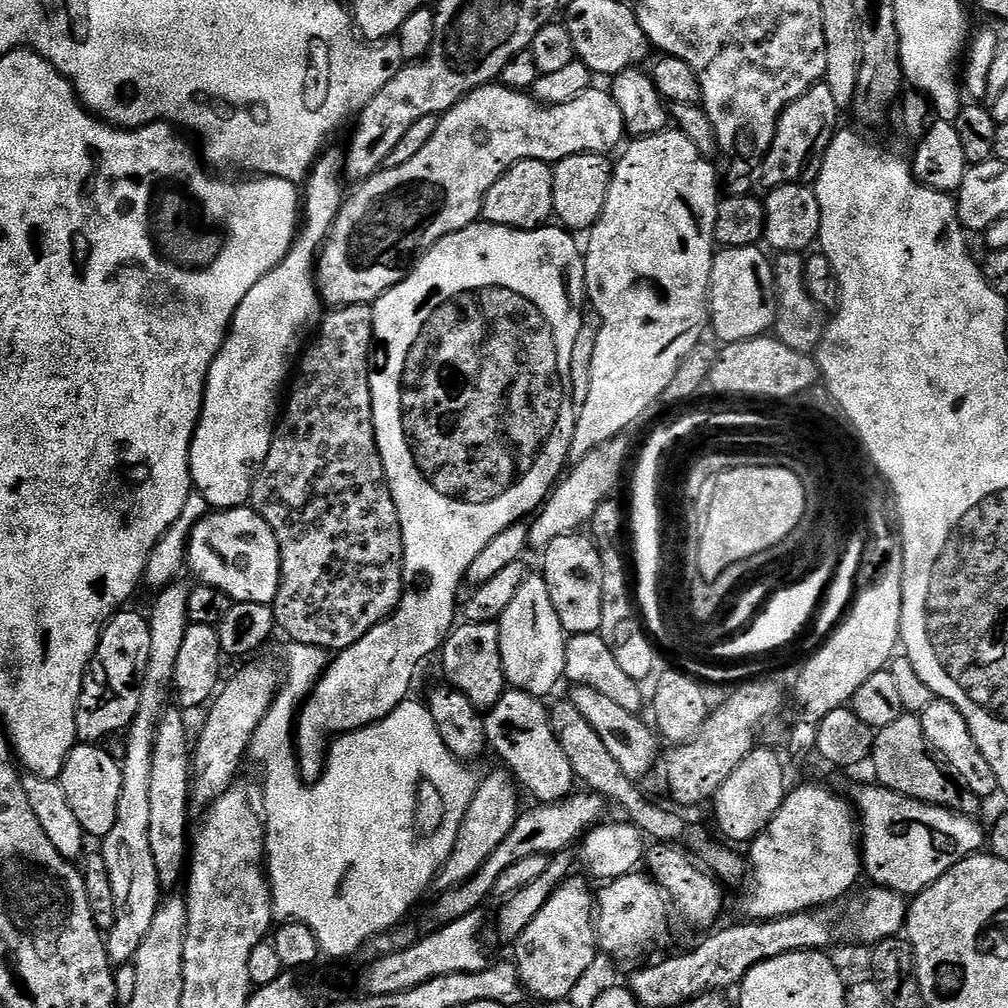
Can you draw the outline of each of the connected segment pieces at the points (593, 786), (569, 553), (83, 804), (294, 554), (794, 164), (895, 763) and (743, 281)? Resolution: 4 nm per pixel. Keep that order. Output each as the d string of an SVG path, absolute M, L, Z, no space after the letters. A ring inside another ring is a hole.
M571 702L551 705L550 715L552 718L552 729L562 746L563 752L572 767L573 777L580 780L587 791L603 796L605 801L621 804L628 811L627 819L640 829L645 837L653 836L656 840L680 840L684 836L684 820L676 812L670 812L660 804L651 804L644 800L644 796L639 792L637 785L614 762L614 758L606 750L606 745L602 743L602 738L598 738L594 728L578 714L578 710Z
M580 535L556 537L542 552L542 575L550 590L550 602L554 602L554 610L558 610L558 622L562 622L569 637L591 636L599 633L602 626L604 556L587 535Z
M80 742L66 758L64 769L59 776L62 790L66 790L66 802L70 802L70 810L78 817L82 830L89 837L103 838L114 830L114 822L118 818L118 794L122 794L122 764L100 748L96 742Z
M351 304L348 308L337 308L329 313L329 316L327 313L321 319L314 339L299 357L298 371L291 381L282 415L276 425L270 454L264 459L264 466L252 485L250 504L270 526L270 530L274 530L274 538L278 538L280 547L280 585L276 599L270 605L272 614L276 618L276 628L284 631L289 636L289 641L339 654L344 649L357 644L367 632L384 623L400 607L400 602L404 599L404 543L398 510L394 506L394 498L388 489L388 481L384 478L384 467L376 445L376 431L372 421L372 391L368 377L370 357L374 352L372 304Z
M816 84L805 96L791 104L781 116L775 130L774 142L758 168L758 176L760 172L760 180L766 188L797 183L810 156L825 150L835 136L838 130L838 104L833 90L827 84Z
M916 714L899 716L890 726L879 729L872 742L870 768L876 771L875 783L888 788L912 800L921 800L923 804L933 804L939 808L951 808L961 816L975 817L982 804L981 797L965 788L928 746L928 739L920 725L920 717Z
M759 247L725 248L712 258L710 328L725 345L737 344L765 335L778 320L778 288L772 264ZM777 316L777 320L776 320Z

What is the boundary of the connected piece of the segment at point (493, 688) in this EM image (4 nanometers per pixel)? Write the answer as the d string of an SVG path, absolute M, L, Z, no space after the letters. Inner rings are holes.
M461 623L453 627L450 639L443 649L444 676L449 685L457 689L470 700L475 708L490 710L506 691L506 681L502 670L500 653L500 630L495 623ZM461 627L461 628L460 628Z

